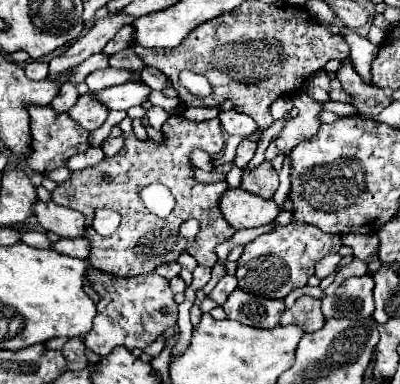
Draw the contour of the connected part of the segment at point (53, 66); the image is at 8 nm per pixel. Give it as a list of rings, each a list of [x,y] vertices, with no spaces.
[[[108,16],[104,20],[96,20],[96,24],[92,26],[92,30],[82,36],[80,40],[76,40],[62,56],[54,56],[50,60],[50,74],[60,74],[68,68],[78,66],[80,62],[84,62],[86,58],[90,58],[92,54],[98,54],[104,50],[104,46],[110,42],[112,34],[116,34],[120,30],[122,24],[134,22],[134,18],[130,16]]]

